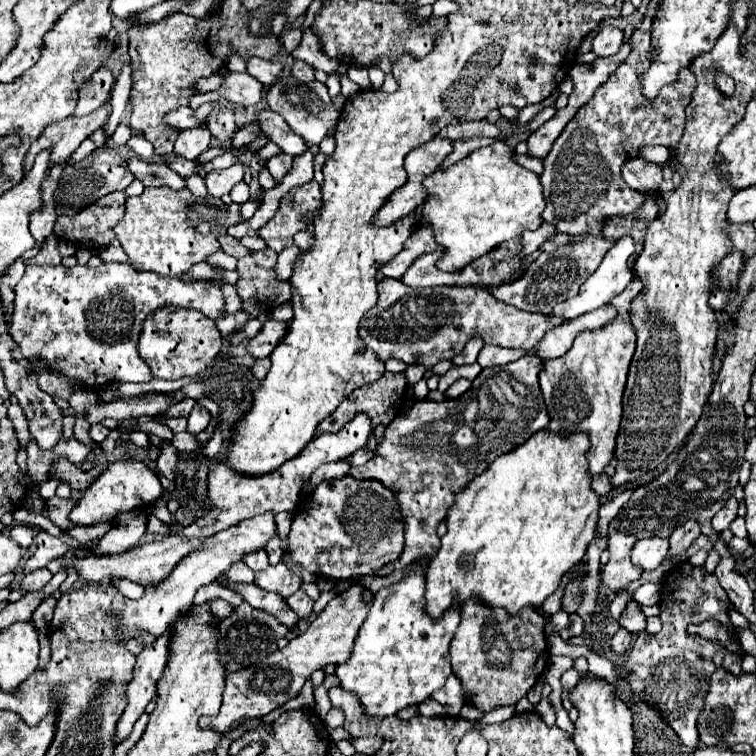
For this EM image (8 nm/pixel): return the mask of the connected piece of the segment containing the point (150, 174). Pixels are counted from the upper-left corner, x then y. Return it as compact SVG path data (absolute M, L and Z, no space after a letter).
M126 159L124 161L128 165L128 169L134 173L136 179L140 179L146 187L154 185L168 185L174 189L182 189L184 187L184 177L180 177L178 173L174 173L166 163L148 163L142 159Z

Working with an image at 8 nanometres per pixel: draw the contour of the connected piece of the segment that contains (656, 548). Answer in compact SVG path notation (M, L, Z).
M662 537L640 539L632 549L632 561L642 569L656 569L666 559L666 553L668 553L668 539Z

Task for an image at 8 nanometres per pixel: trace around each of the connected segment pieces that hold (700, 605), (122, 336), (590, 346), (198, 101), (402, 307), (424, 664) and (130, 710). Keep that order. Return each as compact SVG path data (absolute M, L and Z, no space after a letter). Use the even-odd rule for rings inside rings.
M688 561L676 565L662 583L662 631L654 635L646 631L638 633L632 651L626 653L624 663L620 665L624 679L630 683L630 689L640 693L642 699L670 723L670 727L688 747L698 747L700 743L696 719L704 705L704 697L708 693L708 679L714 669L724 667L732 675L742 673L742 661L738 655L732 655L718 643L710 643L690 631L690 627L700 625L708 619L716 619L734 629L728 619L728 605L730 601L724 589L720 587L716 575L706 573L704 567L692 567Z
M102 263L96 269L88 265L76 265L66 269L64 265L56 267L36 267L28 265L24 277L16 285L16 301L14 301L14 317L8 331L12 339L20 345L24 357L34 363L34 357L40 365L60 371L70 379L80 379L86 387L102 387L110 381L150 381L152 375L148 365L138 355L138 335L144 319L166 305L192 307L204 313L210 319L224 315L224 299L218 281L182 281L160 277L150 271L136 271L130 263Z
M632 279L628 285L628 293L620 293L612 299L612 307L616 307L618 315L600 329L592 329L580 333L574 339L574 345L556 359L544 361L540 371L540 387L544 393L544 401L550 415L552 429L568 435L572 429L588 431L592 447L588 451L590 475L602 475L604 467L614 457L616 435L620 430L623 414L622 395L626 387L628 367L636 349L636 331L628 319L630 303L636 295L644 291L644 283L640 279Z
M228 73L220 85L220 89L206 94L195 95L189 107L198 109L204 103L216 101L216 99L228 99L238 105L256 105L264 95L264 85L250 77L248 73Z
M384 279L378 283L378 303L368 311L364 323L360 323L360 337L364 339L366 347L370 347L382 361L398 359L406 365L424 365L432 369L442 359L454 359L464 345L472 337L482 337L486 345L500 345L506 349L524 349L532 351L532 347L546 335L546 331L558 327L562 321L556 317L546 317L538 313L520 311L512 305L506 305L492 297L482 287L430 287L430 289L412 289L406 287L398 279ZM448 327L450 333L442 333Z
M422 565L420 569L408 571L400 579L400 583L382 587L374 595L370 613L358 631L350 659L336 667L336 675L342 683L342 689L354 691L360 697L360 701L370 717L382 719L382 717L396 715L400 709L404 709L408 705L420 705L436 689L440 689L446 683L448 675L452 673L448 647L450 647L454 631L460 623L460 607L452 607L452 611L448 611L448 615L442 615L440 619L432 619L424 611L424 603L426 603L424 593L426 593L426 565Z
M170 629L164 631L152 645L144 647L138 655L138 661L132 671L132 681L126 687L126 709L116 725L116 745L122 743L130 733L138 717L144 713L146 705L156 699L156 683L162 677L162 671L168 661L168 645L170 645Z

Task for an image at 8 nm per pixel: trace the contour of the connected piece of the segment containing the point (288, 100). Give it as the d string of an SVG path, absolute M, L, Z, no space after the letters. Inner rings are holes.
M292 77L280 79L268 87L266 103L272 111L280 113L288 123L288 127L292 127L292 131L296 131L308 143L320 143L326 137L326 133L336 127L338 115L340 115L332 105L332 97L328 95L326 85L320 81L302 83Z

